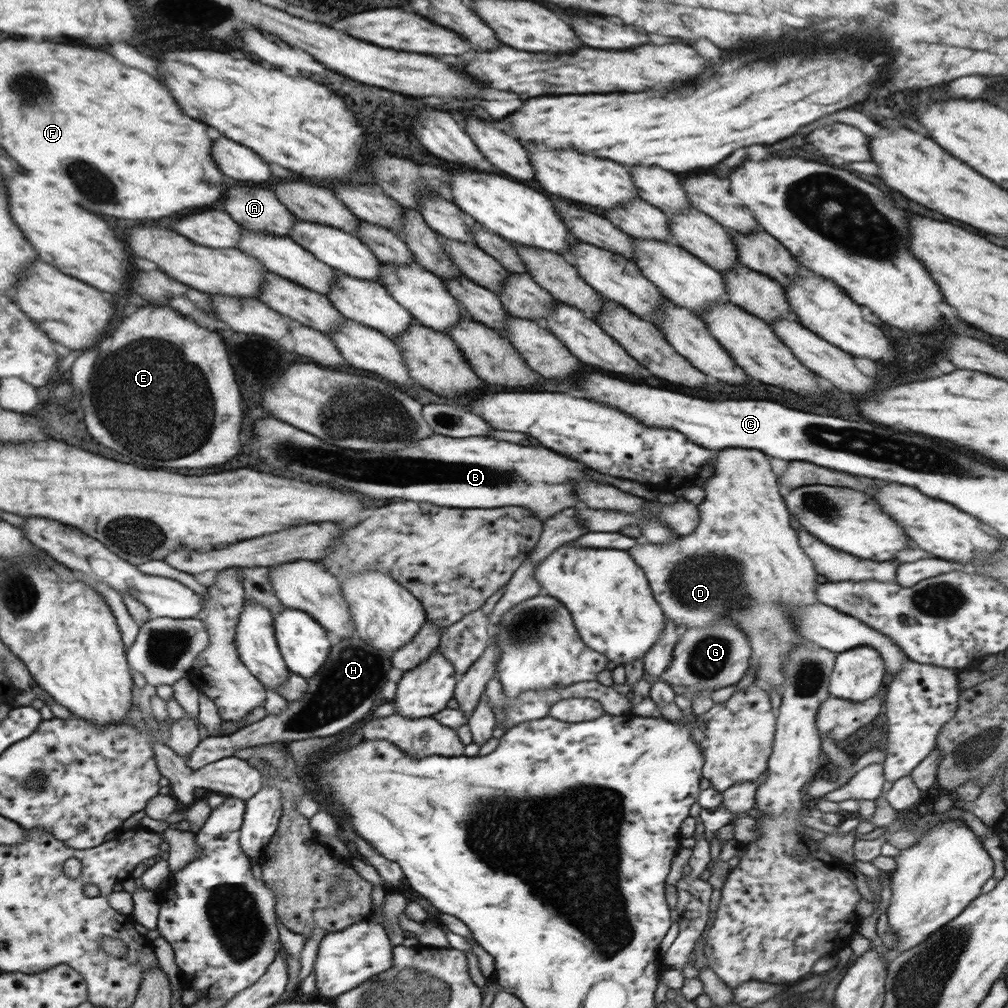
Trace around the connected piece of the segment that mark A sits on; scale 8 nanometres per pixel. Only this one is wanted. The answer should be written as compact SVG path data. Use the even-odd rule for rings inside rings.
M251 184L230 188L222 206L242 228L276 236L289 237L292 225L298 220L272 189Z

